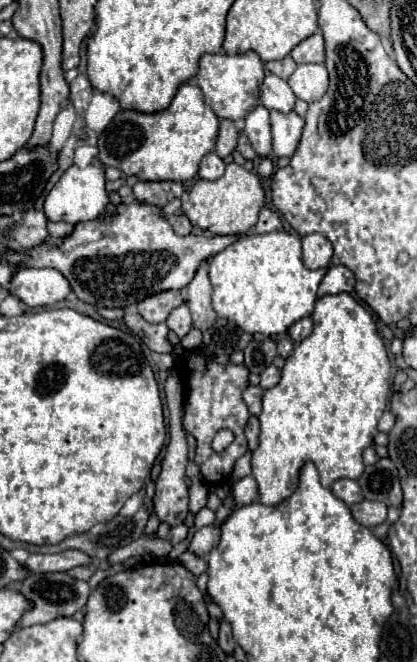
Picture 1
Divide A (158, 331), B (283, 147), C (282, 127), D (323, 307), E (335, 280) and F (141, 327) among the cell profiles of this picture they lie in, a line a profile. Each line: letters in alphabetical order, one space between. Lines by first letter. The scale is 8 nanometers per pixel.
A F
B C
D
E

